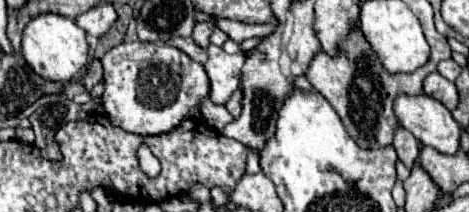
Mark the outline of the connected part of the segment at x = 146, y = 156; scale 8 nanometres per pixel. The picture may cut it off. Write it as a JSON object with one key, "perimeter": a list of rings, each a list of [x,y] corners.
{"perimeter":[[[142,144],[137,152],[140,168],[149,177],[156,177],[161,171],[160,161],[152,154],[147,145]]]}

